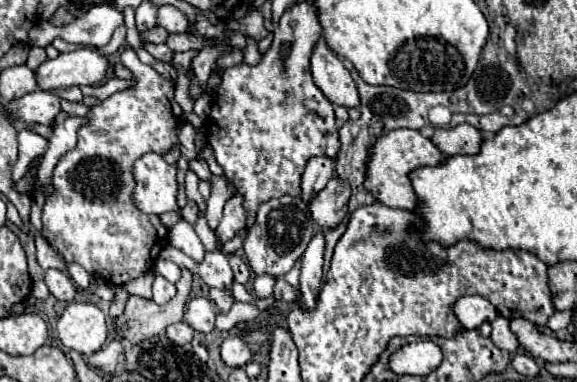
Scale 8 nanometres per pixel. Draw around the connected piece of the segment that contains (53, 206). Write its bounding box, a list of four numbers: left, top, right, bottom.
[41,45,183,285]

